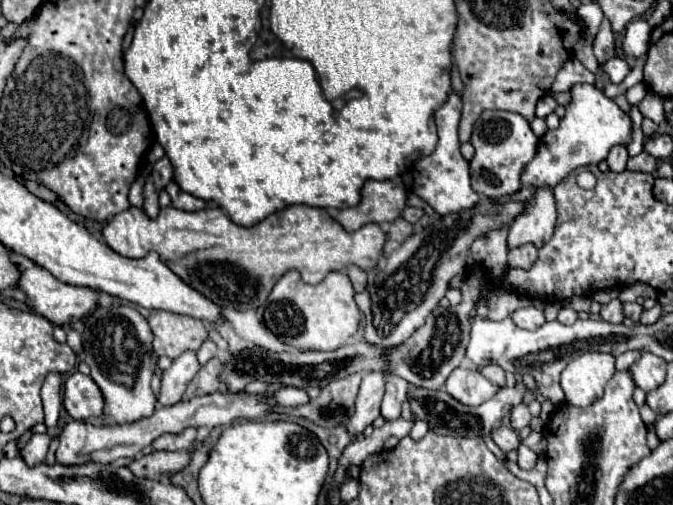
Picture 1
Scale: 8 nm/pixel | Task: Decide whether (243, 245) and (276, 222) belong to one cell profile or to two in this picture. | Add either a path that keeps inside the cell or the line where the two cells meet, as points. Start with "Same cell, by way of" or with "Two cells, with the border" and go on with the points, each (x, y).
Same cell, by way of (260, 231)

